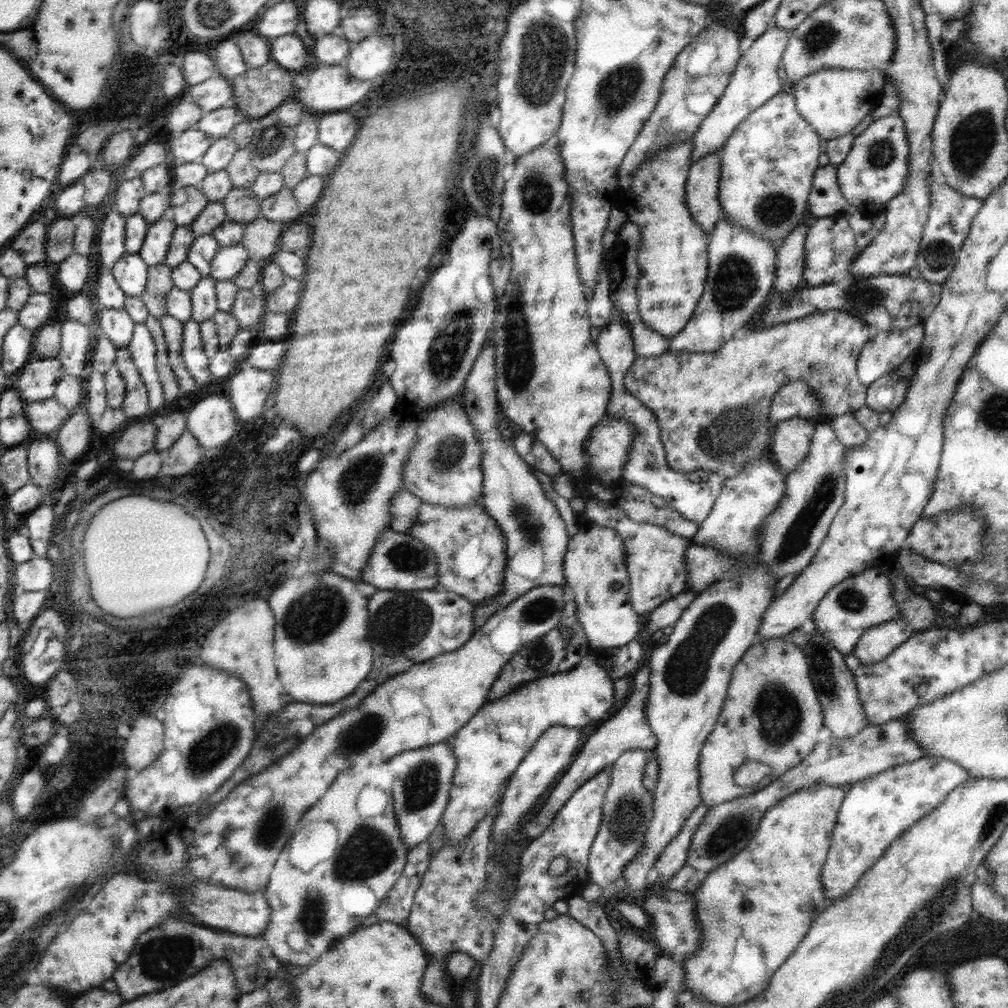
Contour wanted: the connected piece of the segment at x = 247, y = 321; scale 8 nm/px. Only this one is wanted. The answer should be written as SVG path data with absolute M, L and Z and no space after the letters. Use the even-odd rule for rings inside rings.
M239 289L230 310L239 322L239 328L250 330L258 330L265 311L264 297L254 296L251 289Z

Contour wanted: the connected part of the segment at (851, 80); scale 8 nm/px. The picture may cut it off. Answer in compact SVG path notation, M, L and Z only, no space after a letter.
M822 69L798 83L792 89L800 116L814 128L820 139L828 142L852 132L866 114L876 109L884 97L887 76L885 70L874 71Z

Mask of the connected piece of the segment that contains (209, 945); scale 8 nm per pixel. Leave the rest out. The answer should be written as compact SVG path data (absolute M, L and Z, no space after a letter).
M171 918L160 923L156 928L143 932L137 938L128 960L114 971L112 980L116 982L118 993L124 1002L131 1001L137 996L150 995L187 980L205 968L214 958L221 958L230 963L237 988L243 994L262 988L276 977L276 972L282 966L262 936L227 934L196 922Z

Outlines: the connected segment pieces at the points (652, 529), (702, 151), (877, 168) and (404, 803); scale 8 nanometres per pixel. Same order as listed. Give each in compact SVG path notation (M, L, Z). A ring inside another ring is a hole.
M585 501L584 516L604 528L615 530L625 546L625 564L630 578L630 603L636 615L643 616L655 610L662 602L688 590L688 569L686 569L686 548L692 539L678 536L655 524L637 523L626 516L614 502Z
M770 26L740 57L738 65L736 65L736 72L728 83L728 88L724 90L713 109L707 112L700 129L693 135L692 163L709 152L721 150L723 144L742 123L742 120L782 91L783 83L780 83L780 79L778 79L778 72L782 70L782 55L788 44L790 32L785 28Z
M899 114L874 119L874 122L856 137L846 158L837 165L837 181L844 199L873 217L885 210L886 204L902 192L909 167L909 141L906 125Z
M449 740L418 750L404 751L388 761L394 775L392 798L399 833L410 849L427 840L447 808L457 758Z

